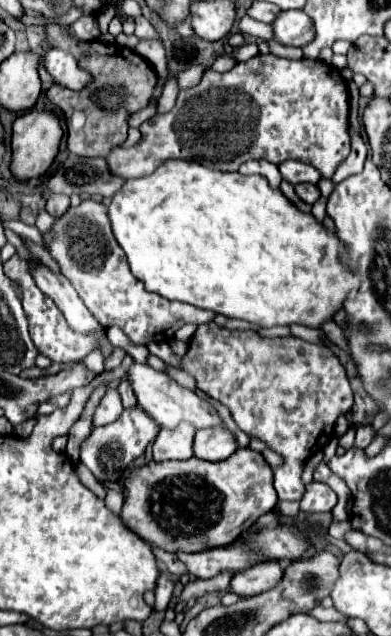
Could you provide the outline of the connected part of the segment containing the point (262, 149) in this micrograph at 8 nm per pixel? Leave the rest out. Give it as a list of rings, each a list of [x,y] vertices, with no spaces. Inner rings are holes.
[[[255,55],[249,61],[237,63],[227,73],[217,73],[211,67],[203,71],[201,81],[195,87],[179,89],[175,107],[169,113],[155,115],[141,125],[141,139],[137,145],[123,149],[115,147],[107,157],[111,173],[119,177],[145,177],[151,175],[159,165],[169,159],[195,161],[203,167],[217,171],[237,171],[249,159],[265,159],[269,163],[283,163],[287,159],[297,159],[303,163],[313,163],[323,177],[333,177],[337,165],[349,155],[349,93],[347,83],[335,67],[319,59],[281,59],[275,55]]]

